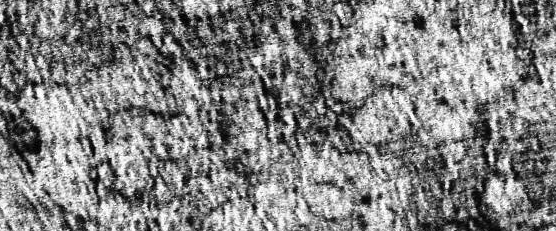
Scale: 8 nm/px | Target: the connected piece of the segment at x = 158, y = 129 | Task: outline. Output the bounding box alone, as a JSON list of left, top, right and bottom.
[106,107,172,199]

